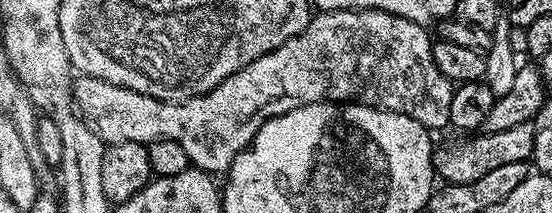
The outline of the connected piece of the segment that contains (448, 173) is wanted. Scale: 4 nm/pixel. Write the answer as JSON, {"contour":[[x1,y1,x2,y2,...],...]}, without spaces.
{"contour":[[535,122,514,125,514,129,502,129,487,133,476,133,471,137,456,137,449,143,444,143,432,152,432,170,445,180,445,184,473,183,478,177,486,177,490,169,498,169,501,165,511,163,528,163,532,158,534,137,536,136]]}

